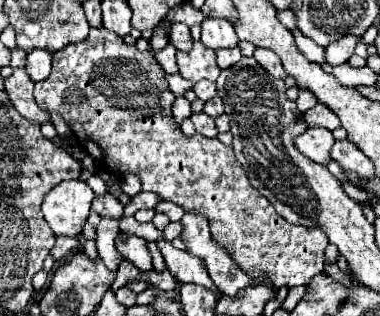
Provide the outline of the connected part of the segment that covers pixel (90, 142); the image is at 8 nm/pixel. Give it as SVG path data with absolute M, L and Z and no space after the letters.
M92 26L86 40L72 42L52 54L52 74L34 84L34 100L42 110L56 112L64 118L80 146L96 160L98 168L116 176L136 174L142 182L142 190L150 190L158 198L170 200L190 214L204 214L214 240L226 246L238 266L246 268L250 274L268 272L276 288L292 288L310 284L310 280L324 270L324 248L328 240L322 236L322 230L294 226L278 216L274 206L250 184L232 146L224 146L220 140L202 134L182 134L180 124L172 116L176 96L168 88L166 72L148 50L140 52L136 46L124 44L118 34L104 26Z

